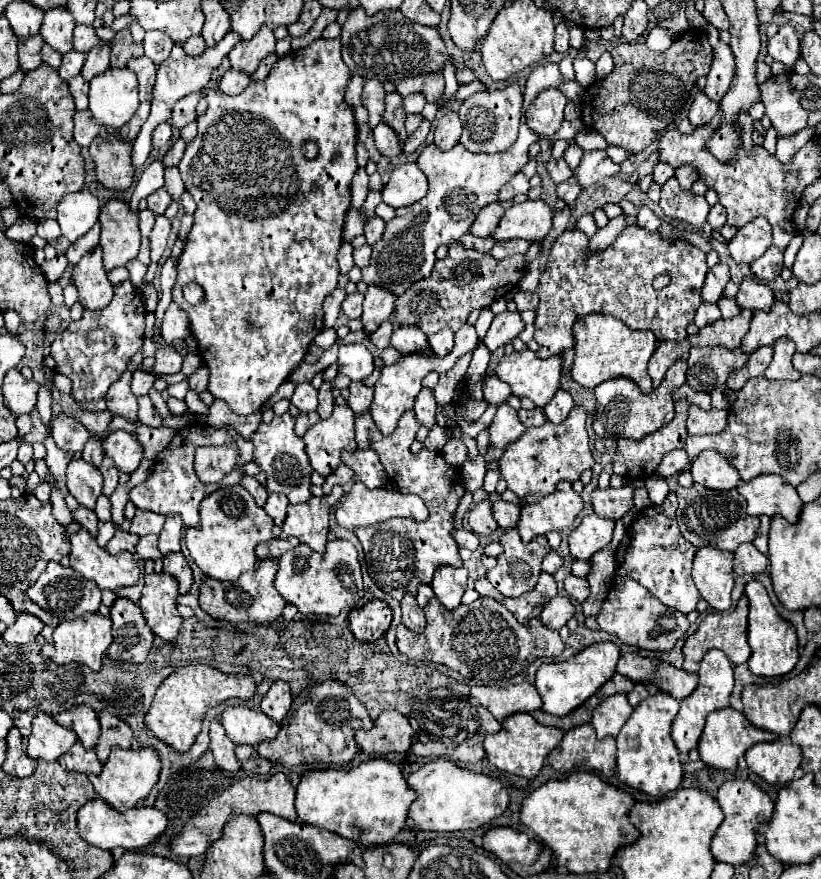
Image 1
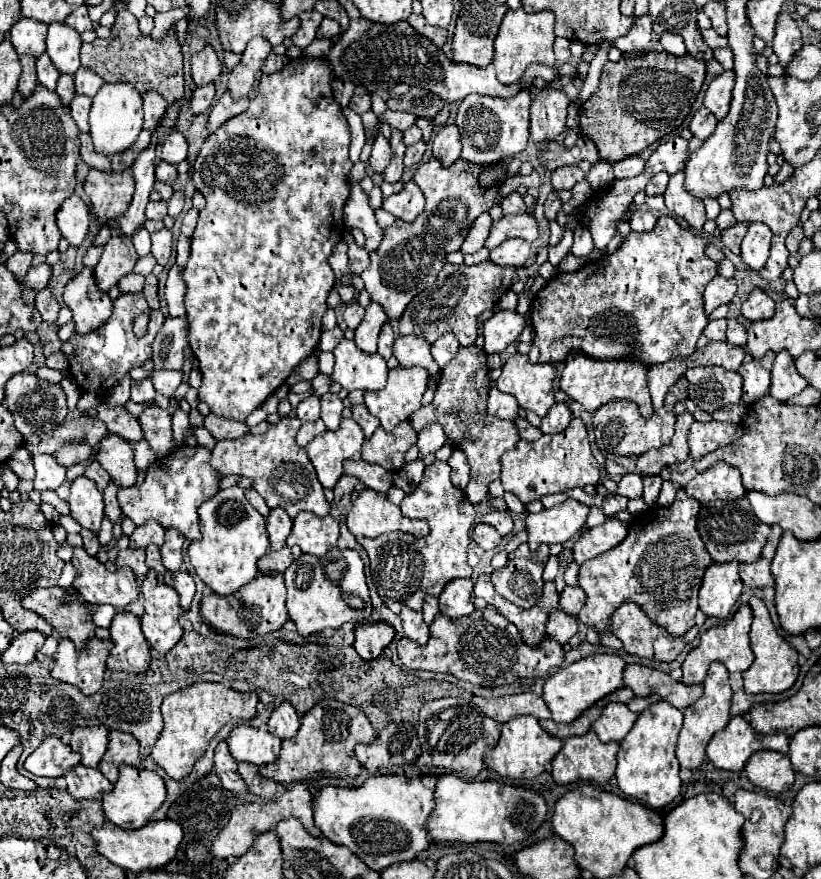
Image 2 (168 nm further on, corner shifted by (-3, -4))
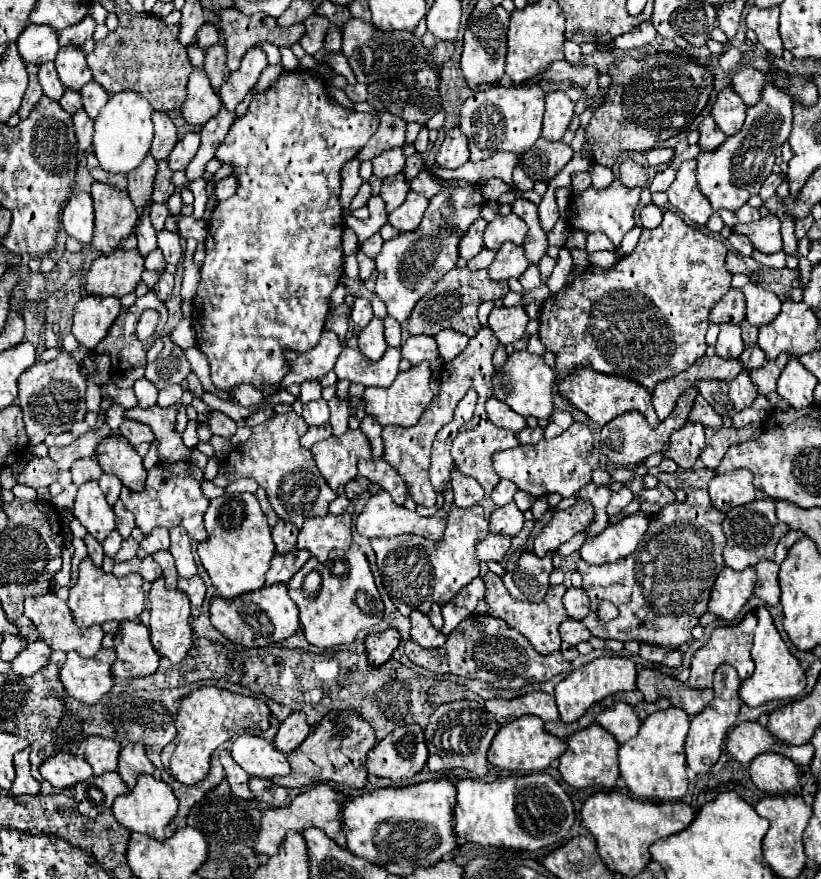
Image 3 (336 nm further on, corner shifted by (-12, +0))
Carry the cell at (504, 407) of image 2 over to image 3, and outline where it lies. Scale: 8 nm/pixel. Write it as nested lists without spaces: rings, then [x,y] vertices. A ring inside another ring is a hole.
[[[494,396],[488,398],[488,402],[486,402],[486,414],[488,414],[488,420],[498,428],[520,432],[526,426],[526,418],[512,412],[512,408],[508,408],[504,402],[496,400]]]

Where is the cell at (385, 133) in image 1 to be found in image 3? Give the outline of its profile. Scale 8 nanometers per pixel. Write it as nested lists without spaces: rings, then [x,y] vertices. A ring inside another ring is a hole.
[[[392,148],[372,160],[374,176],[380,180],[386,180],[388,176],[396,176],[404,170],[404,162],[406,162],[406,156],[404,156],[402,148]]]

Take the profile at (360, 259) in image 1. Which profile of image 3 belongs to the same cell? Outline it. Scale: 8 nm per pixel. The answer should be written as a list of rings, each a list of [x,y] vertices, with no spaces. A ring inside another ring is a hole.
[[[358,252],[358,266],[360,266],[360,276],[358,276],[358,278],[360,278],[362,282],[366,282],[366,280],[370,278],[372,270],[376,268],[376,266],[374,266],[374,260],[370,260],[364,252]]]

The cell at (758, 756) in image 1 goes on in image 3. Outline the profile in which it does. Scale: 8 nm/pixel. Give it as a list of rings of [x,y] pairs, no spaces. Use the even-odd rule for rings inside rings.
[[[766,752],[750,762],[750,780],[768,794],[784,794],[798,784],[798,770],[790,758]]]

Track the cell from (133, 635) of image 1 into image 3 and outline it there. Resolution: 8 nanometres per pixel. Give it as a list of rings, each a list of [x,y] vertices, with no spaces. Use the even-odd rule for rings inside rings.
[[[138,622],[120,624],[118,638],[114,638],[116,662],[112,674],[120,678],[140,678],[156,672],[160,654],[150,644],[150,632]]]

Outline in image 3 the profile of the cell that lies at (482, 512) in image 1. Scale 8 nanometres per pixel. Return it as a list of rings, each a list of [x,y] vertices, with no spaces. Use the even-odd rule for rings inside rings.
[[[488,534],[478,546],[476,546],[476,556],[480,562],[502,562],[506,554],[510,552],[510,536],[494,536]]]

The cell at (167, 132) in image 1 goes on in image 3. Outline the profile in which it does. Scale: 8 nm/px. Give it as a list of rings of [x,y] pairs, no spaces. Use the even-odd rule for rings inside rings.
[[[188,132],[184,134],[178,144],[174,146],[174,150],[168,156],[168,168],[172,172],[176,170],[184,170],[188,166],[188,162],[192,160],[192,156],[196,154],[196,148],[200,146],[200,136],[196,132]]]

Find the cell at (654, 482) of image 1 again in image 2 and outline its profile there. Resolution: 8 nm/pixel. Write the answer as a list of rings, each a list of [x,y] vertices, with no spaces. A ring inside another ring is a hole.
[[[663,482],[663,488],[661,488],[661,494],[657,498],[657,502],[653,506],[669,506],[673,500],[675,500],[675,492],[679,490],[681,486],[679,484],[673,484],[673,482]]]

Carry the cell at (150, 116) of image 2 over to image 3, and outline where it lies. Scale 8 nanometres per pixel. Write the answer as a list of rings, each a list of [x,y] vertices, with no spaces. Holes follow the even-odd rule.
[[[154,112],[152,122],[154,122],[156,136],[154,136],[150,154],[156,156],[156,160],[160,162],[160,160],[168,158],[168,154],[172,152],[172,148],[178,142],[178,136],[176,136],[176,126],[172,124],[172,120],[168,118],[166,112]]]

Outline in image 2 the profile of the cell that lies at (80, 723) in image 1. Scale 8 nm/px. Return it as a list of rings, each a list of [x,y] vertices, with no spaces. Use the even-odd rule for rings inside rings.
[[[79,726],[71,736],[71,748],[81,752],[81,762],[85,766],[97,766],[107,750],[107,734],[109,730],[101,726]]]

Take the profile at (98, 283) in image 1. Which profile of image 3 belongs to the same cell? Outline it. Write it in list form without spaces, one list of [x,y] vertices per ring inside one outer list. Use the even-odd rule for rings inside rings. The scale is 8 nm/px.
[[[84,296],[76,304],[74,312],[74,324],[72,324],[74,338],[88,350],[94,350],[96,344],[100,344],[100,340],[104,340],[104,336],[108,334],[120,310],[122,308],[118,298],[100,300],[94,296]]]

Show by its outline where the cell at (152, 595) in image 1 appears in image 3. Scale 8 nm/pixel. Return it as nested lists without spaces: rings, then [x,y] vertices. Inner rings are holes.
[[[158,578],[150,590],[150,638],[152,638],[152,646],[156,648],[156,652],[166,656],[174,664],[184,660],[192,646],[188,596],[180,590],[166,590],[164,578]]]

